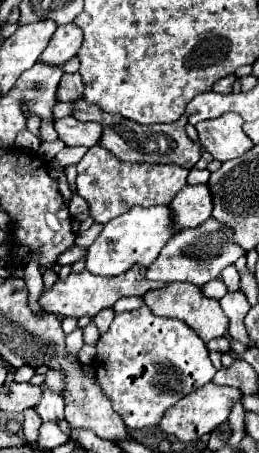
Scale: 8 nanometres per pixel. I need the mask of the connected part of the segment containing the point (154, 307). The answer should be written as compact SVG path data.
M170 282L168 286L160 290L152 290L144 294L146 306L156 314L156 316L166 316L166 318L178 318L186 322L190 328L196 330L196 334L204 340L210 342L214 338L222 338L228 334L228 318L220 308L220 302L214 298L208 298L202 294L202 288L190 284L190 282Z

